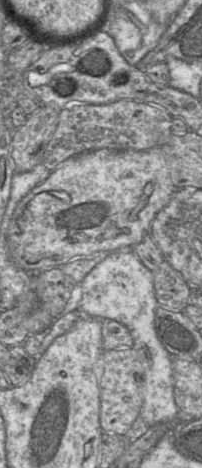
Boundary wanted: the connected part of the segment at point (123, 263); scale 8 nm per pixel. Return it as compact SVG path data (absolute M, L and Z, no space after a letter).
M118 250L98 263L79 283L78 311L64 312L40 336L40 357L51 343L69 331L81 315L100 320L111 319L128 328L144 369L144 398L140 419L150 427L158 423L179 423L179 409L174 399L173 357L164 348L155 329L155 312L158 302L154 290L154 273L136 256L133 250Z

